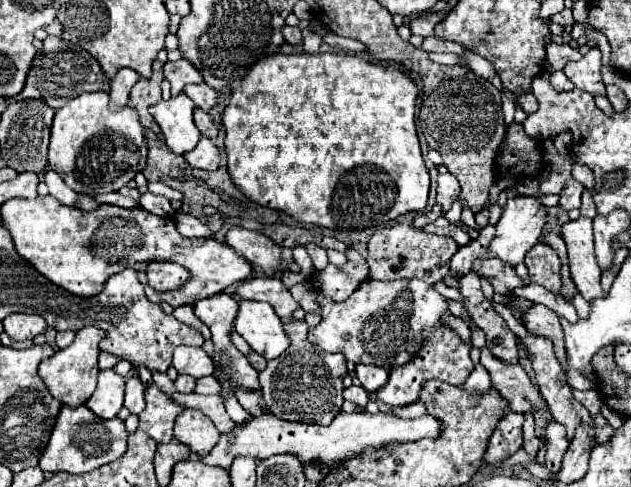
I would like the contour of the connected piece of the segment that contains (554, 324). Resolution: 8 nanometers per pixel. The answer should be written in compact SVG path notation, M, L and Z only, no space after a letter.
M533 304L525 314L523 314L523 324L529 332L547 336L555 344L555 354L559 364L565 368L567 358L565 358L565 346L563 346L563 334L561 334L561 324L559 318L545 306Z

